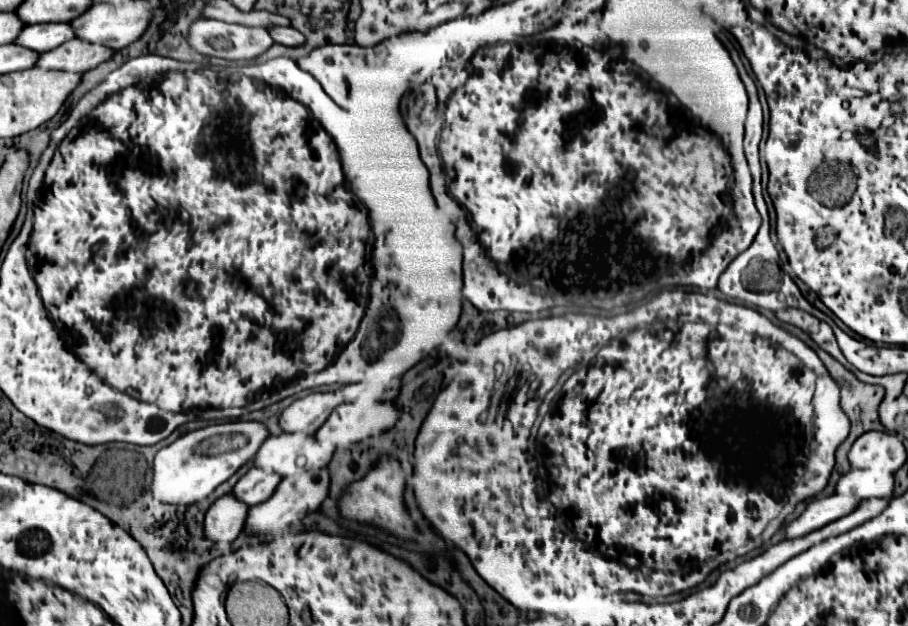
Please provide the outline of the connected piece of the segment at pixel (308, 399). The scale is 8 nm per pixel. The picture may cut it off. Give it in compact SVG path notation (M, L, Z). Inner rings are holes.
M308 394L304 398L294 400L282 414L280 414L280 426L284 432L302 432L302 434L314 434L328 418L328 414L338 406L342 400L336 394Z

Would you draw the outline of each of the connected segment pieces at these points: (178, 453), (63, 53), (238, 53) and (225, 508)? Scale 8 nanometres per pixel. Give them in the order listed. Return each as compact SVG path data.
M224 422L212 424L180 436L170 446L164 446L154 456L154 478L150 484L152 496L170 506L190 506L210 496L216 486L228 480L240 466L244 466L262 442L268 430L260 422Z
M68 40L54 50L48 50L38 56L36 66L44 70L64 70L64 72L86 72L96 68L96 64L112 58L112 48L90 44L82 40Z
M198 18L198 22L190 24L190 32L188 32L186 40L196 52L200 52L204 56L226 58L226 60L252 60L274 44L274 40L270 38L270 34L264 28L250 28L250 26L228 24L228 22L206 20L206 18Z
M232 494L216 500L206 512L204 520L204 538L214 544L232 544L242 532L248 506L232 498Z

